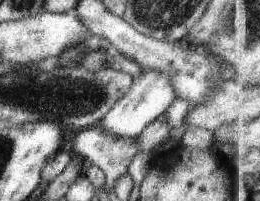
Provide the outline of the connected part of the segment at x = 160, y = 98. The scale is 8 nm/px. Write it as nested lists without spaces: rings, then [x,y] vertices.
[[[145,69],[135,76],[127,92],[95,124],[102,128],[102,133],[118,137],[137,137],[138,134],[175,100],[176,94],[169,75],[157,69]]]

